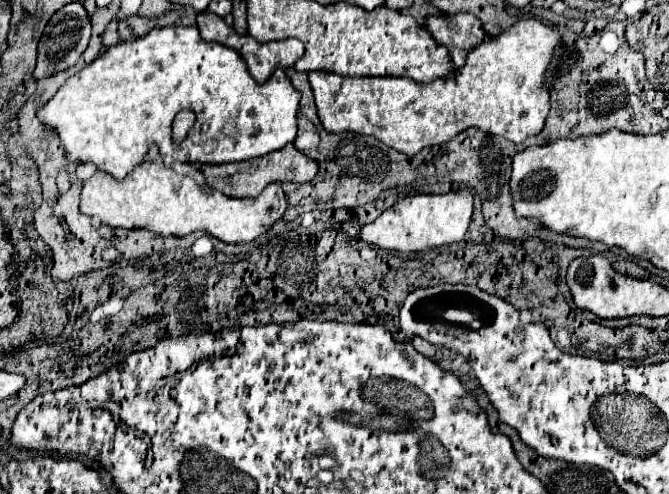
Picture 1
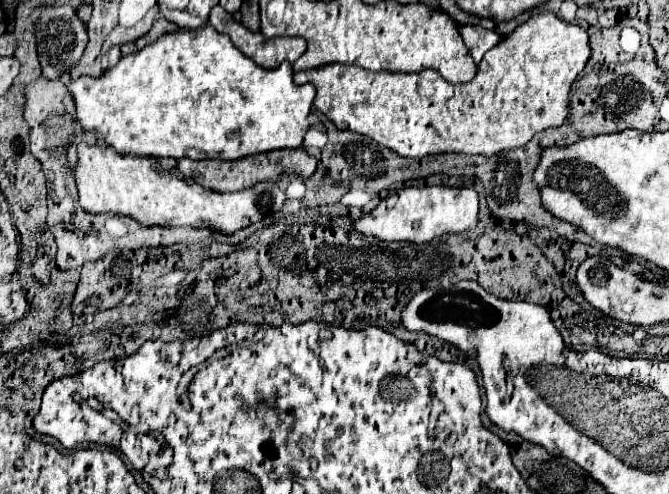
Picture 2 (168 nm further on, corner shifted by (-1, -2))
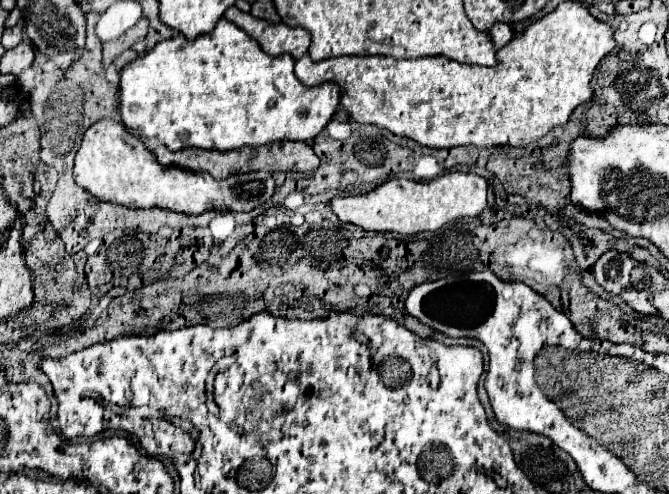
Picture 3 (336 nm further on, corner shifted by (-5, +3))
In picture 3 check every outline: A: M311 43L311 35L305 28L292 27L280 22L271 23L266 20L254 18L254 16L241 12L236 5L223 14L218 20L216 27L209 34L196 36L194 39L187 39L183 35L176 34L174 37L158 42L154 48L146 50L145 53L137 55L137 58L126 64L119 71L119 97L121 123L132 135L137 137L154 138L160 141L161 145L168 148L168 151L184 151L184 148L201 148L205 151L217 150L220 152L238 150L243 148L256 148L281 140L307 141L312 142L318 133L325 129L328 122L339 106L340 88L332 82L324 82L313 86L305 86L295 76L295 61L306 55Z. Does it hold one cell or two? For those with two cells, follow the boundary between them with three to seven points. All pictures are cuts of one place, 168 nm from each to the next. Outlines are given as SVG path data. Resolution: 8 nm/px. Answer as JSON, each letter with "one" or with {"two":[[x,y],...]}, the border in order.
{"A":{"two":[[223,17],[245,31],[265,53],[274,57],[287,52],[294,61]]}}

